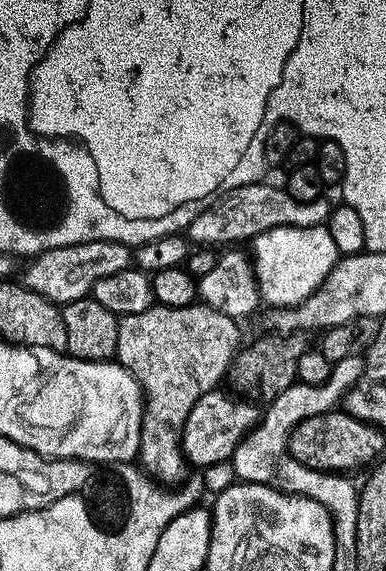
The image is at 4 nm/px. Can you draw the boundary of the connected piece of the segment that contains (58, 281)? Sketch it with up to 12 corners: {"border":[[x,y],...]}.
{"border":[[93,240],[39,252],[22,287],[61,306],[131,267],[131,245]]}

